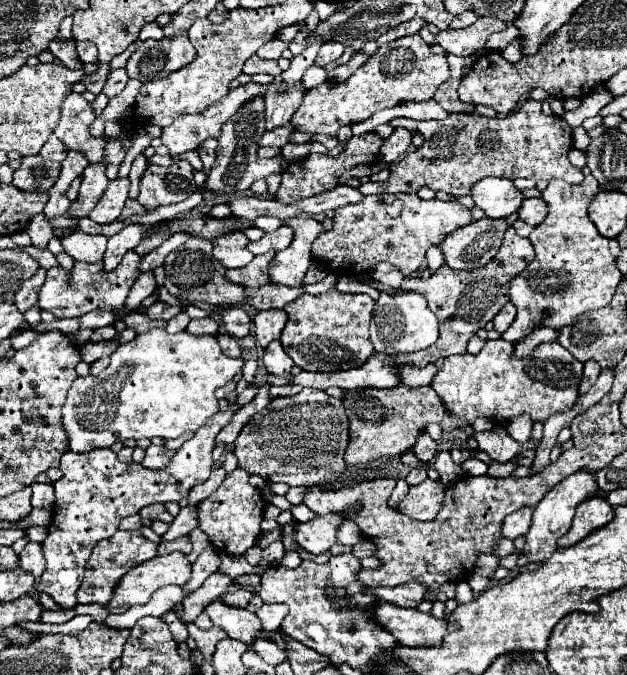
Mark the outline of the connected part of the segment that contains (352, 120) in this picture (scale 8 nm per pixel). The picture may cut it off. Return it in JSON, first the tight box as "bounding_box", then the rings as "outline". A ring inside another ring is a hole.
{"bounding_box":[291,36,449,136],"outline":[[[405,36],[393,42],[383,44],[369,60],[357,68],[345,82],[323,82],[311,90],[307,90],[303,104],[291,116],[291,124],[295,130],[305,134],[329,134],[337,136],[339,128],[353,126],[357,122],[367,120],[377,110],[393,108],[401,102],[409,100],[429,100],[433,98],[439,84],[449,78],[449,66],[445,56],[433,54],[421,36]]]}

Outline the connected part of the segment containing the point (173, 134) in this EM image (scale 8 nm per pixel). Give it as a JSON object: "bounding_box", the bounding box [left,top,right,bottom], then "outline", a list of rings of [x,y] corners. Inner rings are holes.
{"bounding_box":[161,82,265,154],"outline":[[[253,82],[241,84],[241,86],[233,88],[233,90],[229,90],[229,94],[227,94],[223,100],[211,104],[211,106],[209,106],[207,110],[203,110],[201,114],[179,116],[173,124],[169,124],[167,128],[163,128],[161,140],[163,140],[163,144],[169,148],[169,154],[181,154],[181,152],[187,152],[187,150],[195,150],[205,138],[219,138],[221,124],[227,122],[227,120],[237,112],[237,108],[239,108],[243,102],[247,102],[247,100],[251,100],[253,96],[259,96],[259,94],[265,94],[265,86],[253,84]]]}

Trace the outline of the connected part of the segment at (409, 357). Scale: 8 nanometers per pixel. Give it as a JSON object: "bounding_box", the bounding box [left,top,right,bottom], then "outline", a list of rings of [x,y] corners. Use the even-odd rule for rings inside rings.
{"bounding_box":[389,228,535,366],"outline":[[[513,228],[507,230],[507,240],[503,242],[503,246],[499,248],[497,256],[475,270],[461,270],[455,272],[453,268],[449,268],[447,264],[443,264],[439,270],[435,270],[427,280],[417,278],[417,276],[407,276],[401,284],[401,290],[417,290],[421,292],[427,302],[431,312],[439,318],[439,338],[433,346],[419,350],[415,354],[399,354],[399,356],[389,356],[393,362],[405,364],[405,362],[413,362],[417,366],[423,366],[427,362],[435,362],[439,358],[447,358],[451,354],[465,354],[467,352],[467,342],[477,334],[477,330],[485,328],[485,324],[489,320],[493,320],[493,316],[499,312],[499,308],[509,302],[509,280],[511,276],[515,276],[515,272],[521,272],[531,260],[535,258],[535,252],[531,248],[529,238],[521,238],[513,232]],[[459,312],[469,312],[459,316]]]}

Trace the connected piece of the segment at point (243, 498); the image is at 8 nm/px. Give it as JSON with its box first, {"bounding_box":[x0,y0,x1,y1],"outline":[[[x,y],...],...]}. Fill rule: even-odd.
{"bounding_box":[197,468,265,554],"outline":[[[235,468],[209,498],[197,504],[197,520],[199,528],[209,536],[211,544],[217,550],[225,554],[243,554],[247,548],[255,546],[261,536],[263,508],[265,502],[261,492],[249,484],[249,472],[245,472],[243,468]]]}

